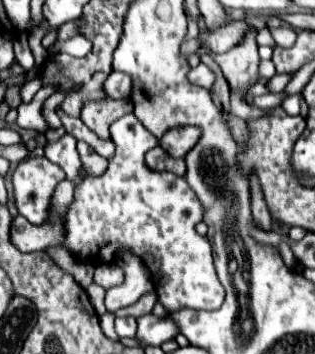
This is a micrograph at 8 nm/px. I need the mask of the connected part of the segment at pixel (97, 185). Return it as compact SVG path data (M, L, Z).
M127 113L111 125L111 139L117 149L115 155L111 155L107 171L97 177L87 175L75 187L73 203L69 205L69 211L65 211L65 215L61 217L65 229L63 247L83 263L89 263L91 259L93 263L103 261L103 247L113 247L111 257L119 251L131 251L153 273L153 279L157 281L157 301L165 307L169 315L179 309L219 309L225 299L225 291L217 279L207 237L195 233L195 225L203 219L203 207L199 205L197 195L191 191L183 177L177 177L171 171L151 171L145 165L145 153L157 147L159 141L143 127L143 123L139 123L139 119L135 119L133 113Z

